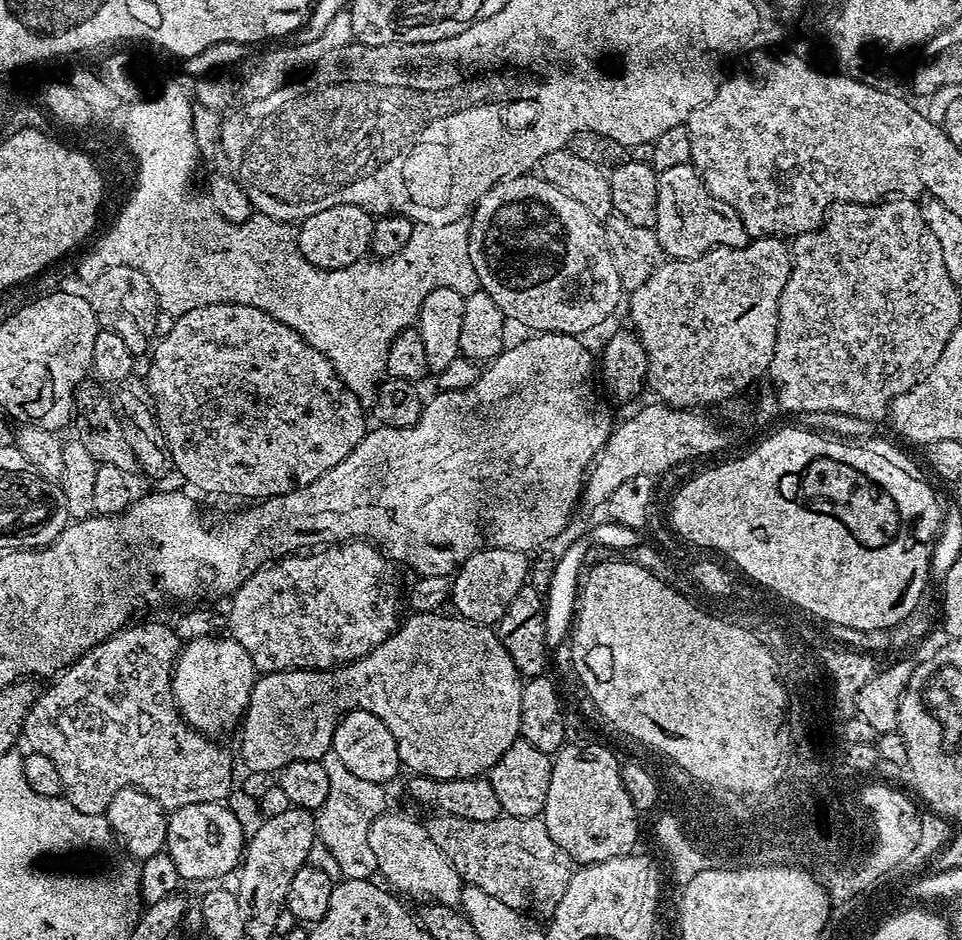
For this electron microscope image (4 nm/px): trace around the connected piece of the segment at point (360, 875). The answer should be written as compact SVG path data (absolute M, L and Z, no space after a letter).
M330 750L322 758L326 766L326 775L330 778L330 794L326 794L326 802L318 809L318 840L325 844L326 848L334 854L334 859L340 867L341 877L353 882L368 882L378 872L378 858L374 858L374 850L370 850L370 826L375 820L384 815L385 789L374 782L365 782L363 778L357 778L353 772Z

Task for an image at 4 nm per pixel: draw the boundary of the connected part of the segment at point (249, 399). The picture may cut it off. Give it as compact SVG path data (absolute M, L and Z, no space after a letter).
M211 304L198 306L175 317L170 332L155 341L151 356L146 391L156 413L156 422L170 446L172 467L177 473L181 472L194 487L201 488L204 492L217 492L220 496L241 496L244 502L259 502L269 500L272 496L285 496L294 490L310 486L310 482L322 478L326 470L334 470L334 466L338 466L338 462L342 462L342 458L346 458L346 454L350 454L350 450L354 450L354 446L358 446L358 442L362 442L364 437L365 405L340 380L336 367L328 361L328 357L314 350L314 346L307 344L293 328L278 322L270 314L254 306Z

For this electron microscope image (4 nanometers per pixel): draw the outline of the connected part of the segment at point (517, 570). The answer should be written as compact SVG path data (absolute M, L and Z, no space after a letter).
M482 548L478 552L470 554L470 558L466 558L466 562L461 564L451 577L452 595L450 604L451 607L456 607L455 615L481 626L492 626L499 622L506 606L510 606L510 602L514 602L518 590L526 587L527 580L524 579L528 576L528 559L529 557L525 553L509 548Z

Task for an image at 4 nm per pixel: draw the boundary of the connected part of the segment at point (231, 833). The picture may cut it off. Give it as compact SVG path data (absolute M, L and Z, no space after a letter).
M202 802L194 806L174 808L168 812L164 846L170 858L173 859L181 881L212 880L208 882L216 882L219 881L216 880L219 876L230 875L229 877L231 877L239 869L246 847L246 837L242 825L238 823L238 818L234 818L234 814L229 810L227 803L211 804L210 802Z

